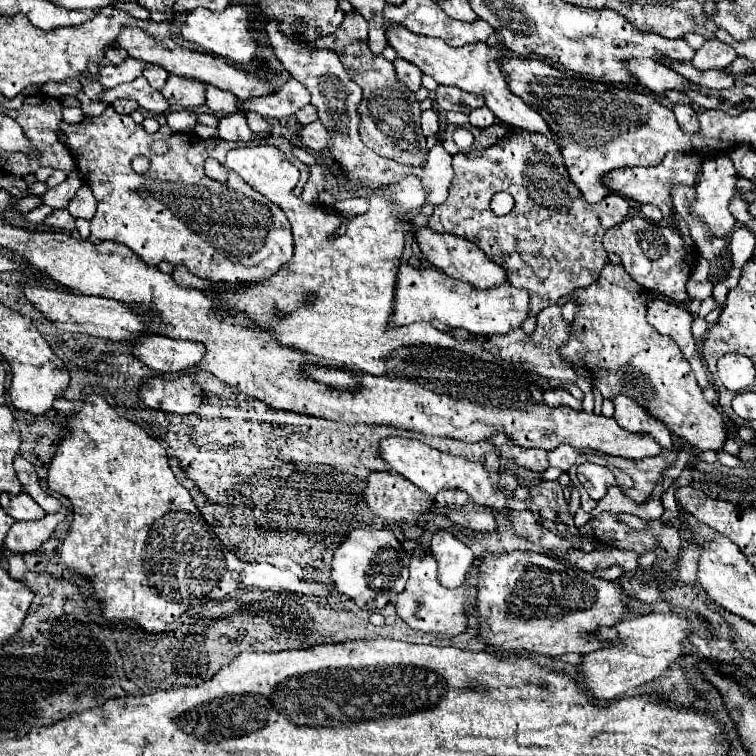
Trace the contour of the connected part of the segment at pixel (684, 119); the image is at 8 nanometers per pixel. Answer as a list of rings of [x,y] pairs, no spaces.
[[[678,102],[674,104],[674,114],[676,114],[676,120],[680,124],[680,128],[684,132],[696,132],[698,130],[698,118],[696,118],[696,110],[690,106],[690,104],[684,104],[684,102]]]

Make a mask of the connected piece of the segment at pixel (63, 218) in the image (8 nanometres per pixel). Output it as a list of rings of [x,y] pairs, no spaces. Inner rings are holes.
[[[54,210],[46,220],[44,224],[48,228],[56,228],[56,230],[66,230],[70,232],[74,228],[74,218],[70,218],[68,210]]]

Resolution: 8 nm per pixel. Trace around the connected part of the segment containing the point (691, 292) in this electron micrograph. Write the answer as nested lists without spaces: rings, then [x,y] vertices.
[[[688,280],[688,296],[690,298],[696,298],[696,300],[706,300],[710,298],[710,292],[712,292],[712,282],[694,282],[694,280]]]

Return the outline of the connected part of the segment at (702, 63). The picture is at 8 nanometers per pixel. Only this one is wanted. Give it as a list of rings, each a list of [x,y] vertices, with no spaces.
[[[710,38],[704,42],[704,46],[700,50],[696,50],[696,56],[692,60],[692,64],[698,70],[710,70],[710,68],[726,68],[728,64],[732,64],[736,60],[736,50],[718,40],[718,38]]]

